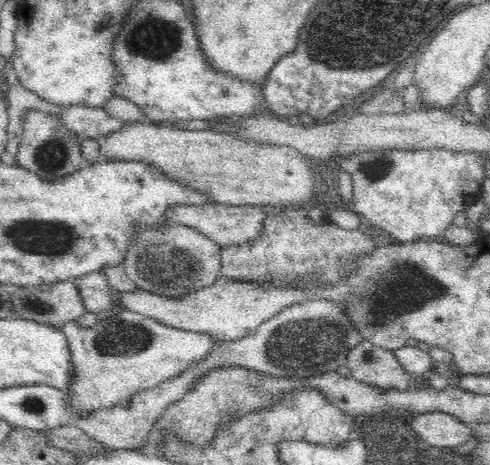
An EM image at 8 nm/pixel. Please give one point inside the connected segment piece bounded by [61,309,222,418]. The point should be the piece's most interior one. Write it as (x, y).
(129, 353)

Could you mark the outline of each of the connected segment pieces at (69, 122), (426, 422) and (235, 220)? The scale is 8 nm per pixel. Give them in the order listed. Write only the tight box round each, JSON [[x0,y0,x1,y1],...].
[[62,105,128,140],[406,412,472,448],[166,203,266,248]]

